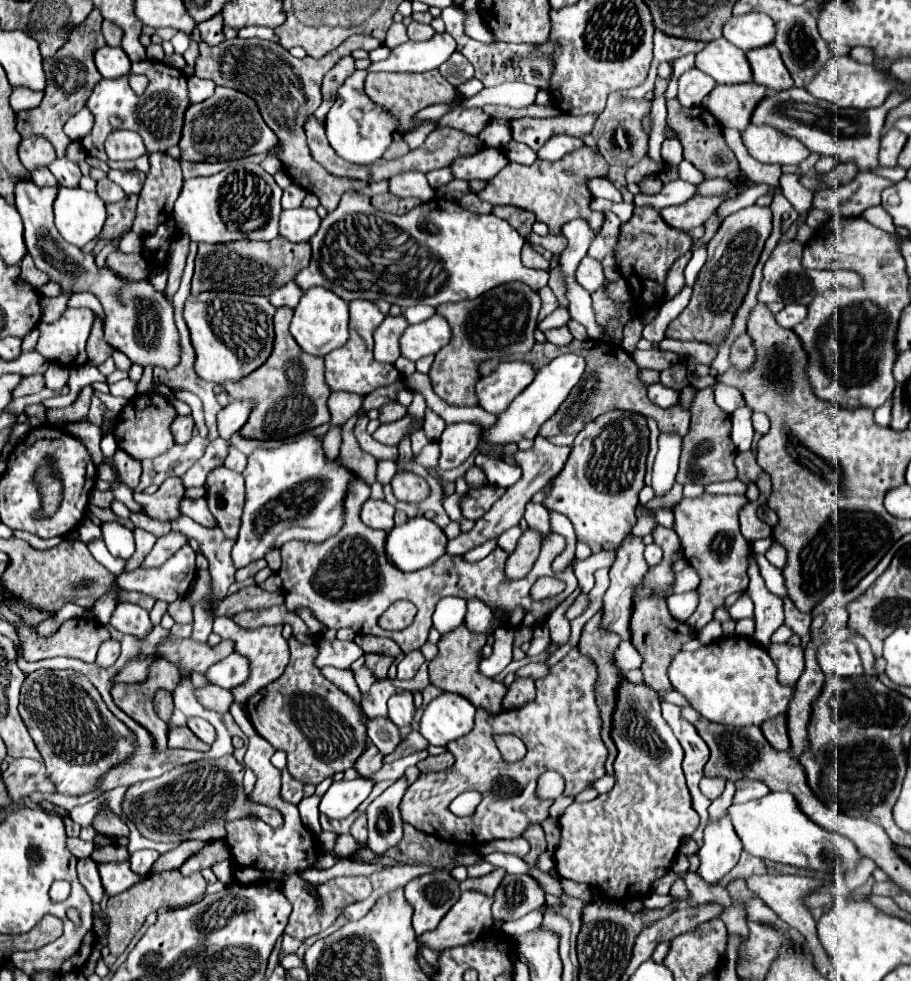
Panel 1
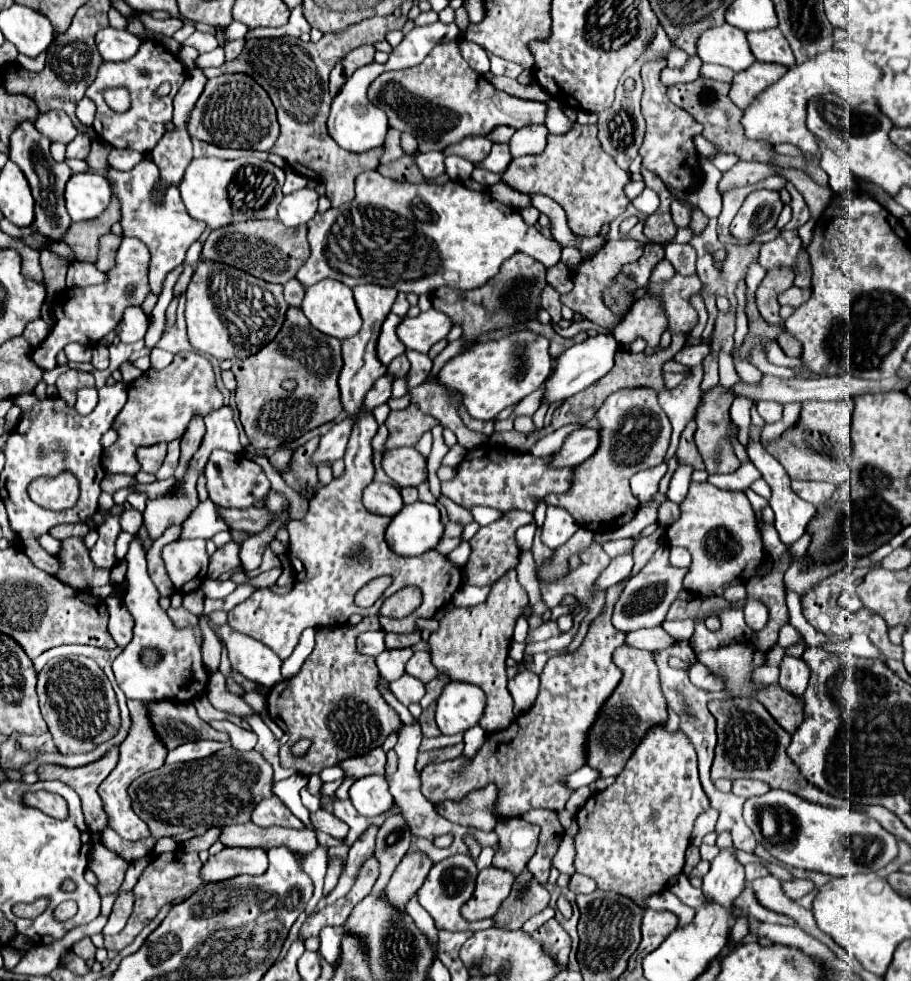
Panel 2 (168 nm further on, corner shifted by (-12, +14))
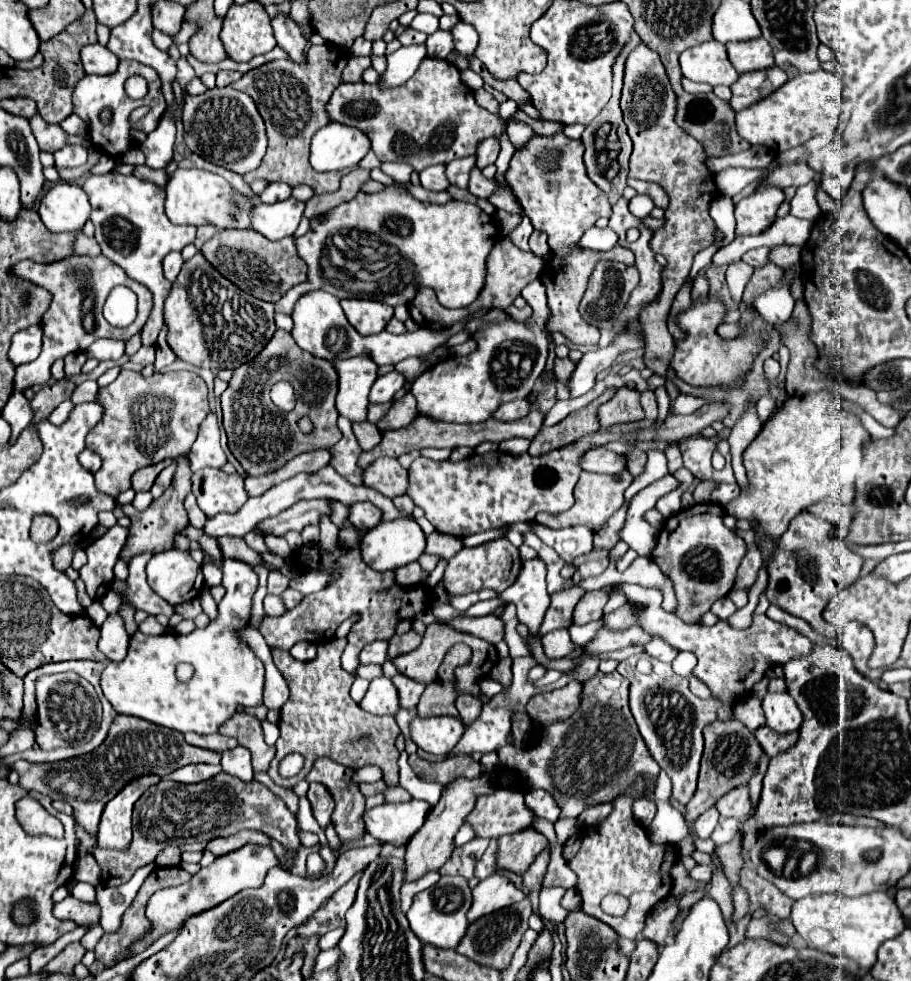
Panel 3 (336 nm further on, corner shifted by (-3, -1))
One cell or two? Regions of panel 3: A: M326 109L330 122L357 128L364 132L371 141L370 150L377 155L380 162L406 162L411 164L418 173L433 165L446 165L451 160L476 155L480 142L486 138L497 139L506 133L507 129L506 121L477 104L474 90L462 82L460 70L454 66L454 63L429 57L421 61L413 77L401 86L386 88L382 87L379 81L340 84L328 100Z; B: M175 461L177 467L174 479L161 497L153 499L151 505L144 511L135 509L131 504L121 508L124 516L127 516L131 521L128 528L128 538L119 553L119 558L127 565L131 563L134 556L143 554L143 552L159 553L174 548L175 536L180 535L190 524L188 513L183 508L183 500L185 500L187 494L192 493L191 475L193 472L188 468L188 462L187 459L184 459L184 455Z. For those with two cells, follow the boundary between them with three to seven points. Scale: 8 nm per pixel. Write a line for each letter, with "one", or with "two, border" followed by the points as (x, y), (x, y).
A: one
B: one

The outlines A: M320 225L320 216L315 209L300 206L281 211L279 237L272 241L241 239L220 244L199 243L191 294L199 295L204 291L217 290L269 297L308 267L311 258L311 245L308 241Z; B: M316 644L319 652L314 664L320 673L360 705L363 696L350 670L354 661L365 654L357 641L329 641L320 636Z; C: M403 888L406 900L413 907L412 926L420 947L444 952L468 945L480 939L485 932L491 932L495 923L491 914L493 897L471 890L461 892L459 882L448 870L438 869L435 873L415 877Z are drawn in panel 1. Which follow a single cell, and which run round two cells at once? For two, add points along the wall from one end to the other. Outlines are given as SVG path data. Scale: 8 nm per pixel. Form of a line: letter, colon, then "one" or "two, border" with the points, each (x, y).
A: two, border (279, 236), (281, 235), (293, 242), (307, 242)
B: two, border (320, 670), (327, 665), (349, 670)
C: two, border (461, 892), (456, 902), (440, 919), (435, 928), (417, 936)

